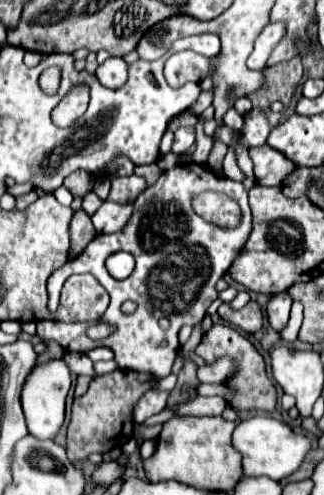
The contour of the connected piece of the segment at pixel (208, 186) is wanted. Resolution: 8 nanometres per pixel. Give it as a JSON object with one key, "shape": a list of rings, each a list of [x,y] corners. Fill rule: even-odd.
{"shape":[[[186,162],[168,172],[162,172],[156,184],[146,188],[134,200],[134,212],[126,226],[114,234],[98,234],[82,254],[78,254],[72,262],[66,262],[60,270],[56,270],[48,278],[48,310],[58,310],[58,294],[68,276],[78,272],[90,272],[94,278],[106,286],[110,294],[110,306],[100,318],[100,322],[116,324],[118,330],[106,340],[90,340],[84,330],[90,322],[60,322],[60,320],[40,320],[38,338],[42,342],[54,340],[68,352],[90,352],[98,346],[112,348],[116,354],[116,362],[122,370],[136,372],[152,372],[160,378],[168,376],[174,364],[174,358],[180,350],[178,330],[184,324],[198,324],[208,306],[218,298],[216,282],[226,274],[234,258],[240,254],[248,234],[252,230],[252,216],[248,208],[248,194],[240,182],[230,178],[216,178],[208,168]],[[202,190],[222,190],[230,198],[234,198],[242,210],[242,220],[234,230],[216,228],[214,224],[206,224],[192,208],[192,198]],[[118,250],[130,252],[136,258],[136,268],[132,276],[126,280],[114,280],[106,270],[106,258]],[[124,300],[136,302],[134,314],[122,314],[120,304]],[[160,318],[170,320],[170,328],[160,328]]]}

